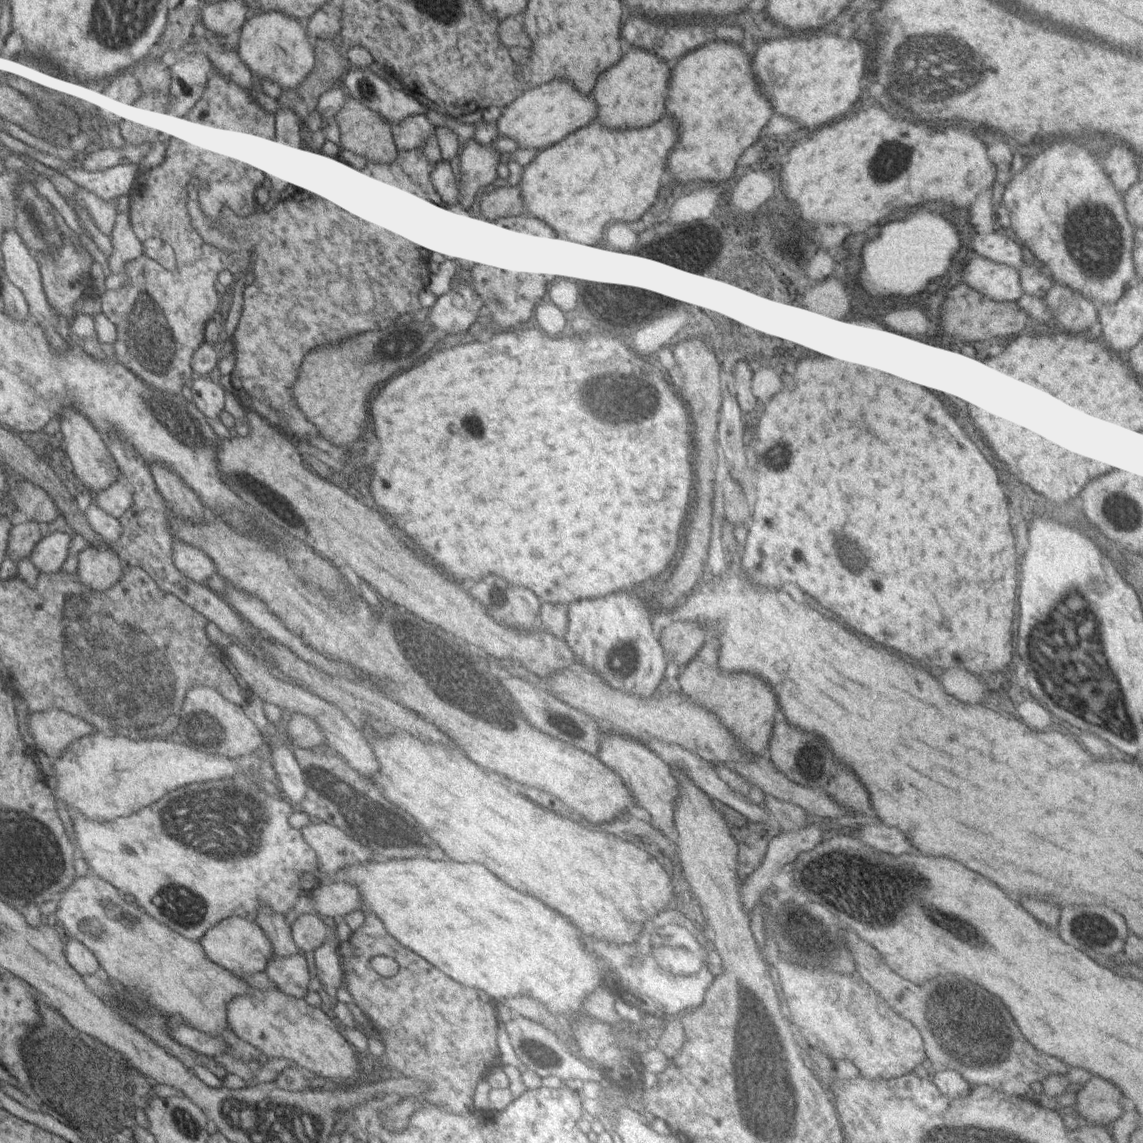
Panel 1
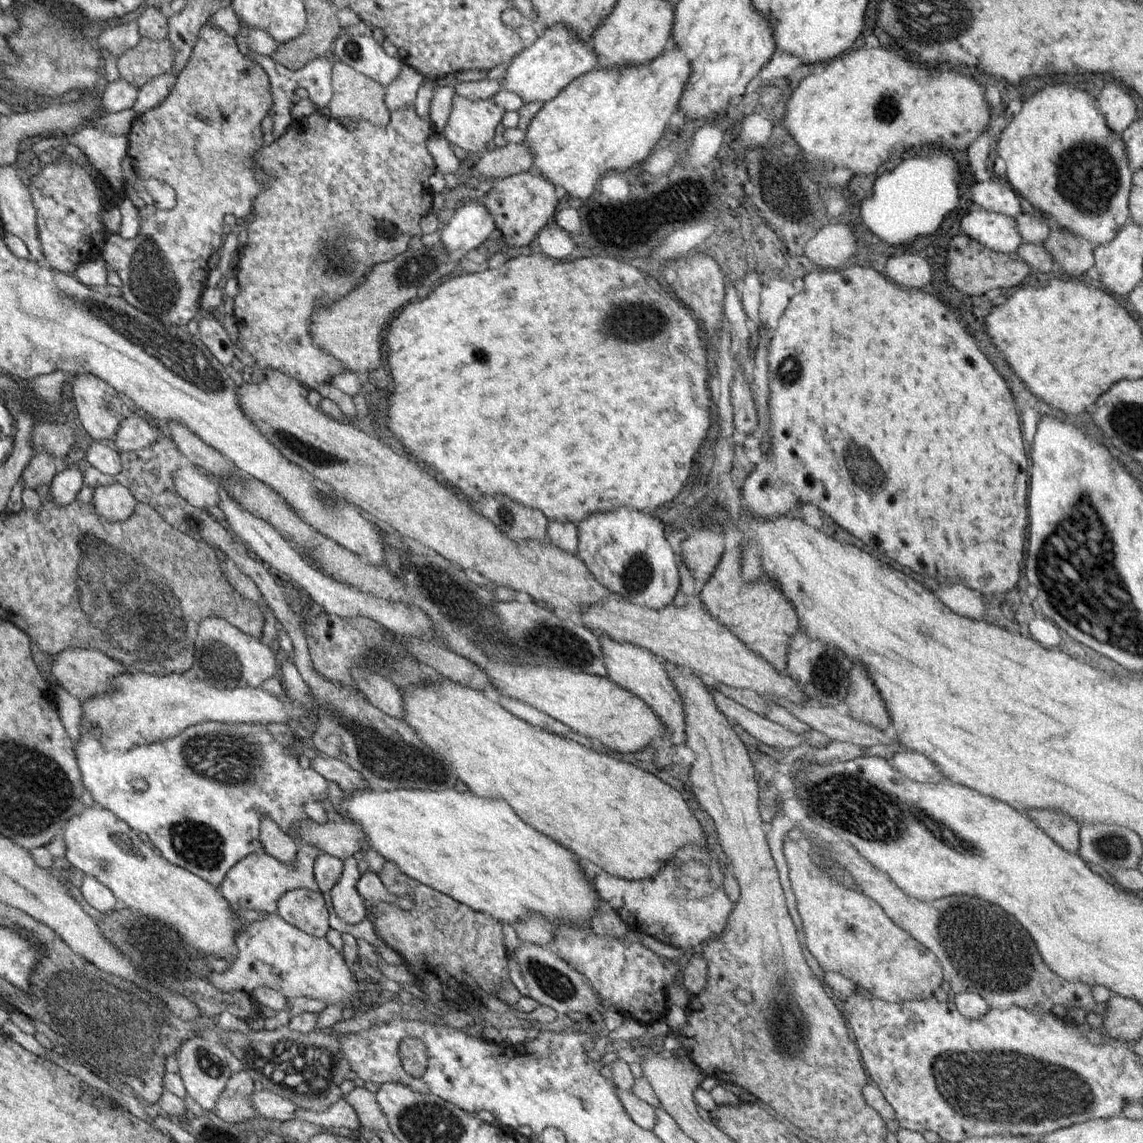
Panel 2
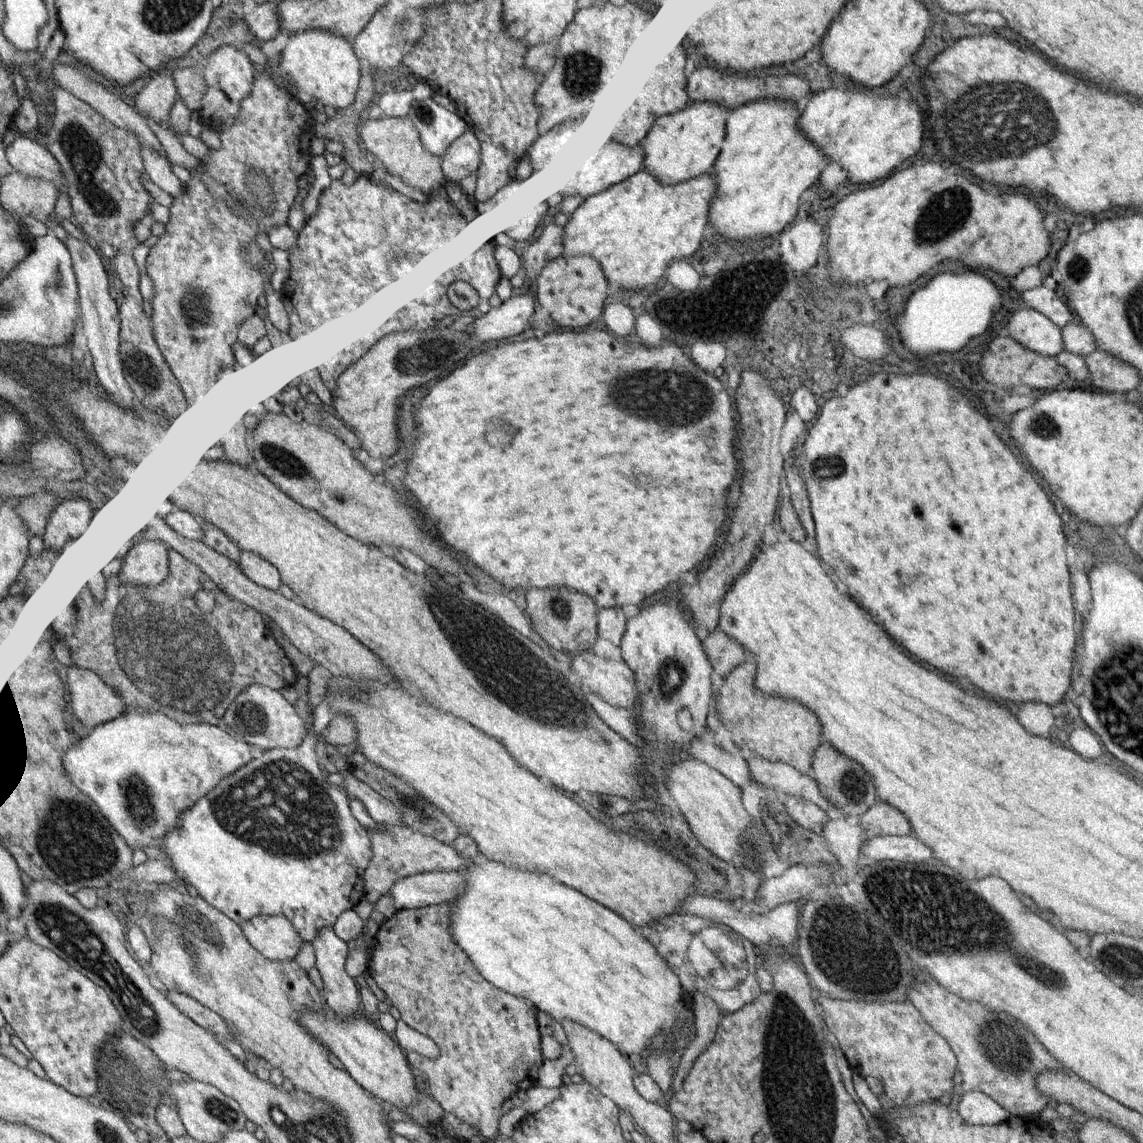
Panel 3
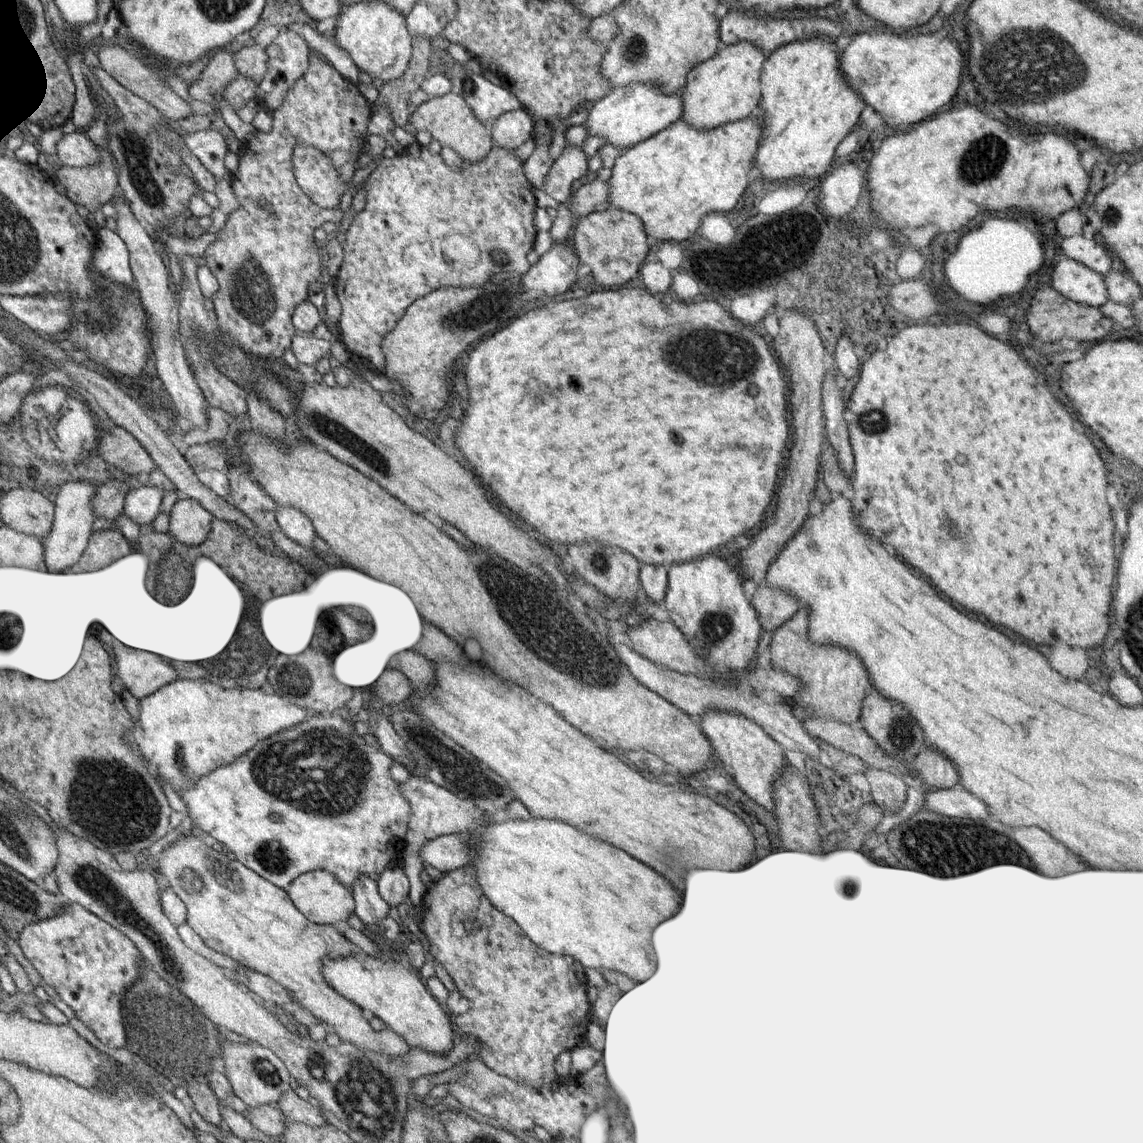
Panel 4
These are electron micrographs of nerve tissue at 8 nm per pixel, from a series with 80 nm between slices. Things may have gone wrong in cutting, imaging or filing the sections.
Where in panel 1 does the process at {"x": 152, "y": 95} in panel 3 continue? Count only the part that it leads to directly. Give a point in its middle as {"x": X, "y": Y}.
{"x": 125, "y": 91}

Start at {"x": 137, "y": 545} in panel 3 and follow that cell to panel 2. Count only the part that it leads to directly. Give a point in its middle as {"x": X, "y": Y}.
{"x": 117, "y": 504}

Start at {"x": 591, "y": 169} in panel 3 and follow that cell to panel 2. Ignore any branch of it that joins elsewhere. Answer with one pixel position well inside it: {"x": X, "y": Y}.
{"x": 544, "y": 69}

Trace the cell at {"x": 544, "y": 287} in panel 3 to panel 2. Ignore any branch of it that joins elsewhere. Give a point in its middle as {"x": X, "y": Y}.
{"x": 521, "y": 204}

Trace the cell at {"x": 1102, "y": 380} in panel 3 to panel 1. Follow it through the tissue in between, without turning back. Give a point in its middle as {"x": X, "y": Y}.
{"x": 1073, "y": 313}

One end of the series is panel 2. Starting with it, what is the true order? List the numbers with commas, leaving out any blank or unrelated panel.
2, 1, 4, 3

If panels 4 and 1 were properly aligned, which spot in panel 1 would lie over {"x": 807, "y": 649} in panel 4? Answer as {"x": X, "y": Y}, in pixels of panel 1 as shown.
{"x": 712, "y": 690}

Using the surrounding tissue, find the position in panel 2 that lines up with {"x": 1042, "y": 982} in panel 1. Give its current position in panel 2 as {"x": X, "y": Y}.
{"x": 1060, "y": 906}

